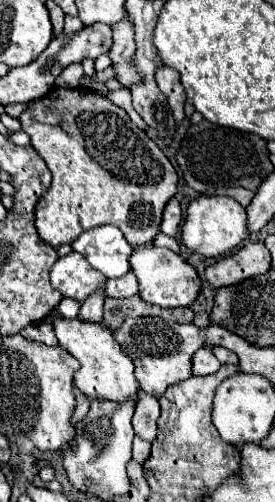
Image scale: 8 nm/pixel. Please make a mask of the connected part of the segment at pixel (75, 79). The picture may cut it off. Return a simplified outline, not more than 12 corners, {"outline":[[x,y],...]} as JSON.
{"outline":[[71,64],[55,84],[61,88],[78,88],[83,66]]}

